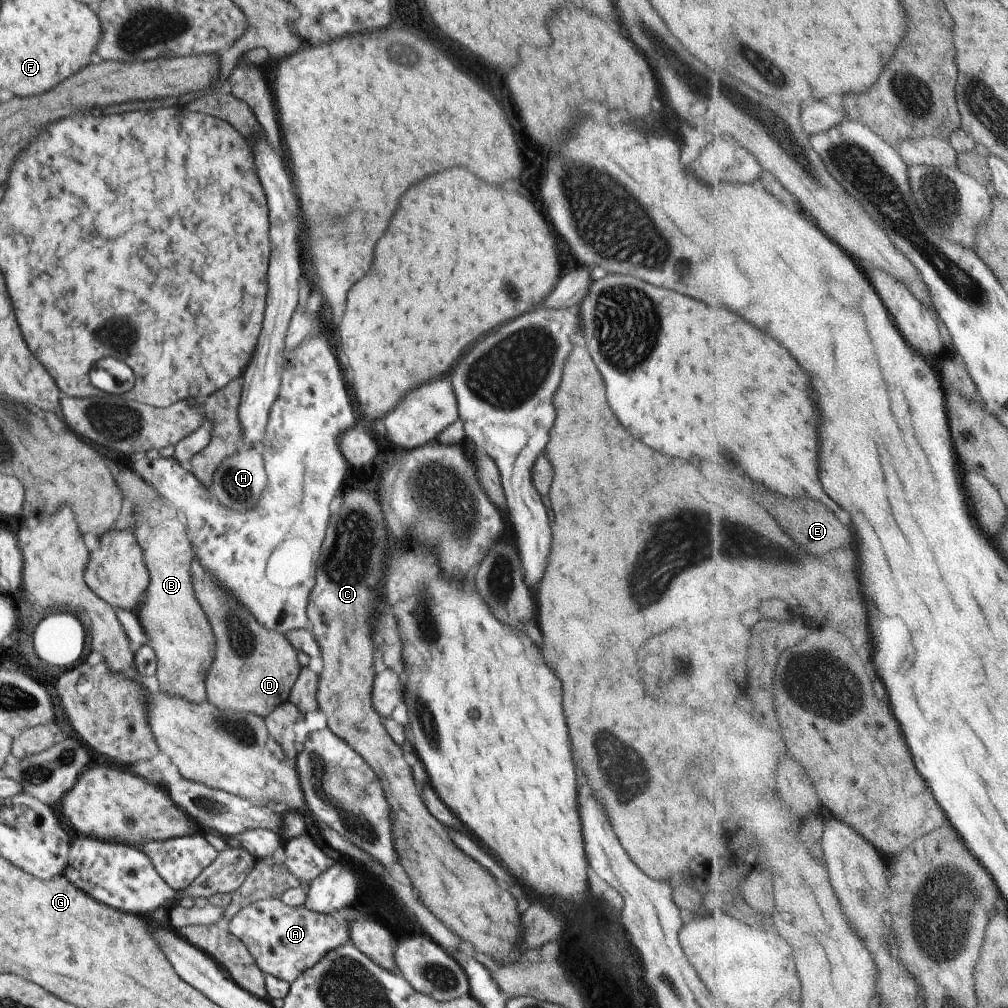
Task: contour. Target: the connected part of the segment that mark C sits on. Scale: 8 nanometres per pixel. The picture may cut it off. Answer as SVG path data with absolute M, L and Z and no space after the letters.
M350 490L344 496L344 504L336 516L330 518L328 532L324 538L322 552L316 564L315 585L307 604L307 615L310 629L316 637L321 650L324 666L319 675L317 701L319 709L327 718L328 728L341 738L374 770L378 780L382 782L386 800L390 804L392 828L394 828L394 848L398 854L398 862L402 865L411 880L424 906L438 916L442 924L446 924L460 940L472 944L478 954L484 954L500 964L514 962L510 954L518 952L518 940L522 940L522 918L518 912L518 904L512 894L496 884L496 880L470 856L466 856L450 838L446 827L428 812L420 788L416 786L412 769L403 755L402 745L396 744L384 726L383 717L372 706L372 656L374 644L370 638L368 614L372 612L374 590L382 570L382 558L386 554L386 522L388 520L380 512L380 502L374 494L362 490Z

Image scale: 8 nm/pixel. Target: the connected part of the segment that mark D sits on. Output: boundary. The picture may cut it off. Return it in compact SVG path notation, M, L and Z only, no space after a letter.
M193 559L192 584L194 584L196 598L206 614L206 618L212 626L214 638L216 638L214 660L206 672L207 700L218 710L236 710L236 712L248 712L248 714L266 718L278 706L289 701L292 686L302 670L298 660L298 651L286 640L285 635L260 626L256 622L256 618L246 610L246 606L242 602L238 602L234 594L230 594L228 590L222 590L220 584L216 582L216 578L208 570L204 570L196 559Z

